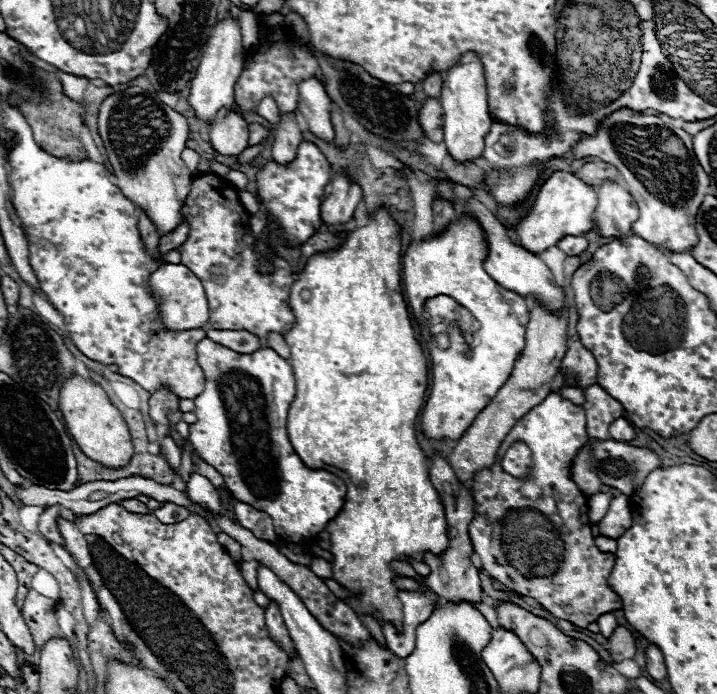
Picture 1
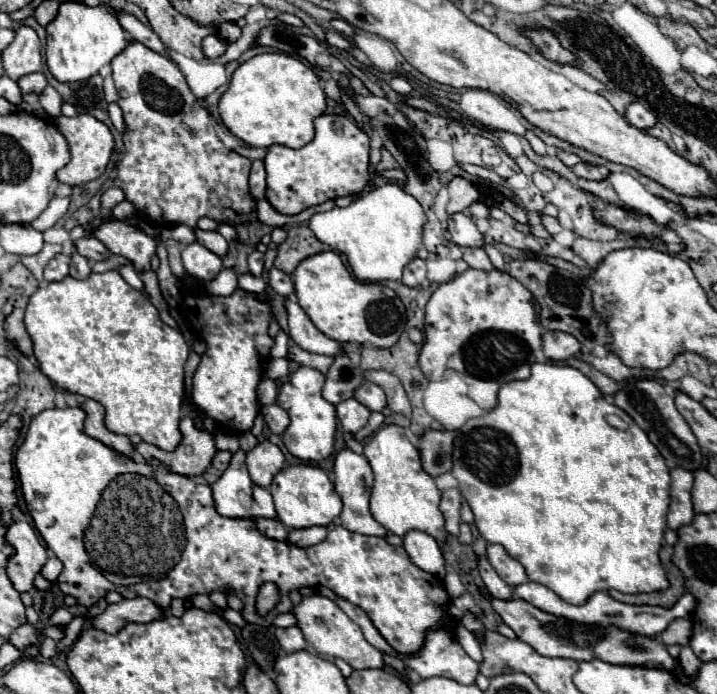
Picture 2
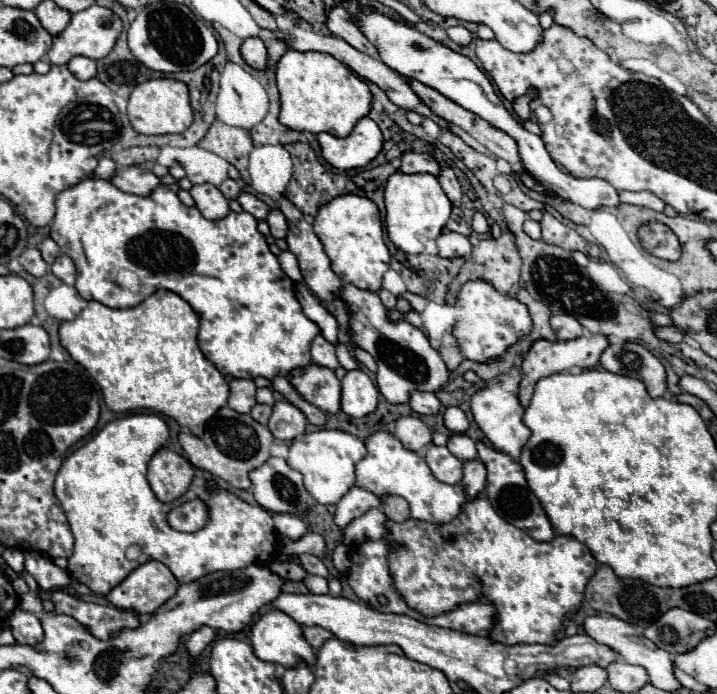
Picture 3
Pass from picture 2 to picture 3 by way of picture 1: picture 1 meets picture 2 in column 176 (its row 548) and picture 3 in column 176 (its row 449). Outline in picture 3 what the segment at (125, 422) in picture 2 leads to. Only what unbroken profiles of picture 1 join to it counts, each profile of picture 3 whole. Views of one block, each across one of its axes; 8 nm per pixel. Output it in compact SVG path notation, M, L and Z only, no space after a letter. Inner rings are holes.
M158 290L134 308L114 310L100 302L88 302L88 306L70 322L60 324L62 346L70 356L82 364L88 374L100 384L104 402L114 412L130 412L136 408L148 408L174 418L180 426L186 427L202 438L205 425L211 417L228 402L230 386L224 376L206 360L198 348L200 316L182 300L176 292Z

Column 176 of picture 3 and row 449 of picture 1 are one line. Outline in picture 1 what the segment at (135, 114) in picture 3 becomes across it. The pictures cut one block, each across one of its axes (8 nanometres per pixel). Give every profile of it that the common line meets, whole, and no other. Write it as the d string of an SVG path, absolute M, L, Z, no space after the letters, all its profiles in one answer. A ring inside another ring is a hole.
M74 374L72 378L64 380L60 388L58 404L64 414L66 428L70 430L72 438L88 458L110 468L120 468L130 462L134 450L132 450L132 438L128 434L126 422L120 410L110 402L108 394L98 382L92 382L88 378L82 378L80 374Z

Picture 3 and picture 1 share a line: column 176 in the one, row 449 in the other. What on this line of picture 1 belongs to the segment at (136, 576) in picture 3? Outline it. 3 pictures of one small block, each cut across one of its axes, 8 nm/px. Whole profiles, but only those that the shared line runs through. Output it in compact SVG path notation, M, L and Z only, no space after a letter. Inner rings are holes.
M588 444L576 454L576 458L572 460L572 468L570 468L570 476L572 480L576 482L576 486L586 494L594 494L600 490L602 482L598 480L598 476L590 470L588 466L588 458L590 458L590 450L588 450Z

